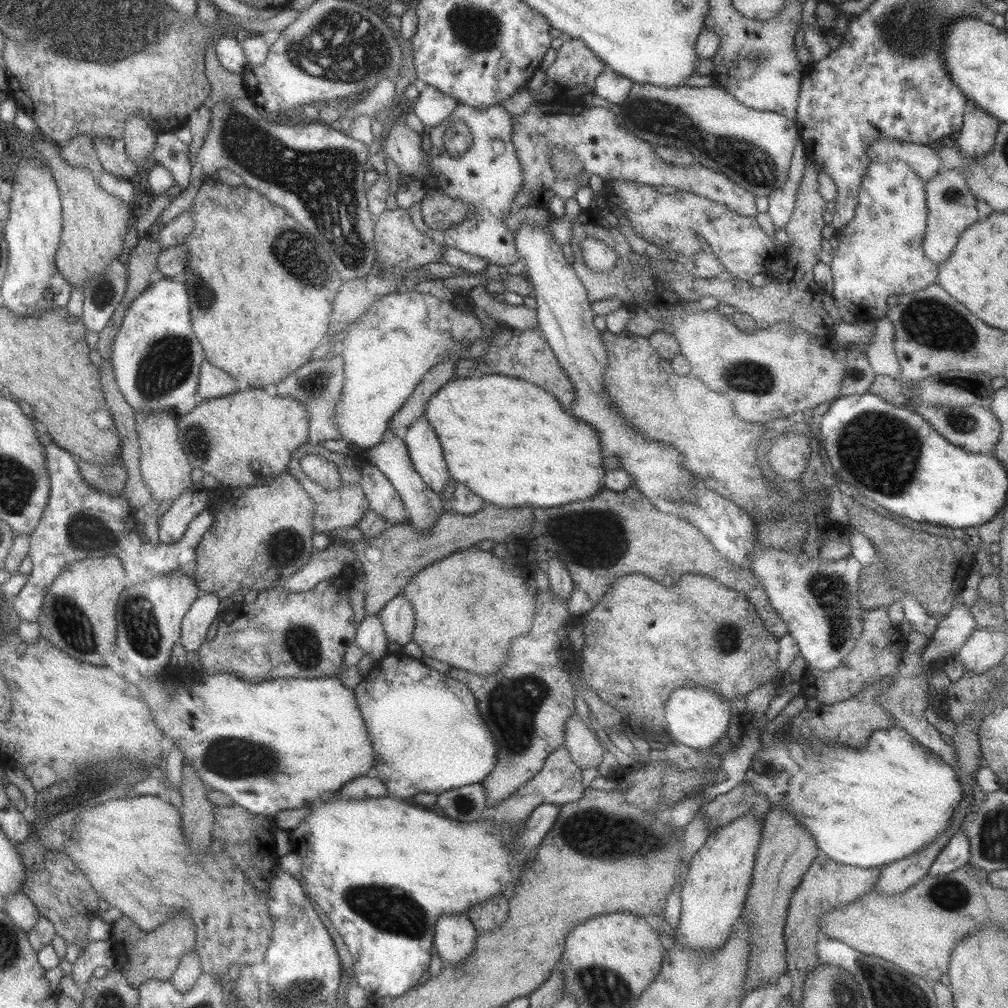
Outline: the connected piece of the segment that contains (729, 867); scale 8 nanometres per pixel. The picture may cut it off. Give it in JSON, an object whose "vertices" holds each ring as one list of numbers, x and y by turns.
{"vertices":[[743,814,733,819,731,824,725,824,723,828,711,832,705,842,697,849,682,880,680,892,681,908,677,932,681,936,681,944,698,951,710,951,720,947,735,928,736,920,743,916,744,902,749,890,752,871,755,861,755,853,761,840,761,828,763,820]]}

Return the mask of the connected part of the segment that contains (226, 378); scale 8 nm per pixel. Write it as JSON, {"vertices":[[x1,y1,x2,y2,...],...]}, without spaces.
{"vertices":[[203,361,200,366,197,384,197,403,209,399,219,399,238,392,238,384,230,374]]}

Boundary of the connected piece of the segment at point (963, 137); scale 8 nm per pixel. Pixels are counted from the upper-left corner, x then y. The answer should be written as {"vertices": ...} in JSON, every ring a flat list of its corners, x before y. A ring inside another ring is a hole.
{"vertices":[[976,104,963,115,963,123,956,141,956,149,964,160,976,160,991,150,1000,126,999,120]]}

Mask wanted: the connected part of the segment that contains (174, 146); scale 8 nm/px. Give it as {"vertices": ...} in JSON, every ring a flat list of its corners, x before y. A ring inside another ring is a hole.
{"vertices":[[174,131,157,132,151,159,155,166,164,166,180,188,187,188,190,183,192,165,188,162,187,144,175,137]]}

